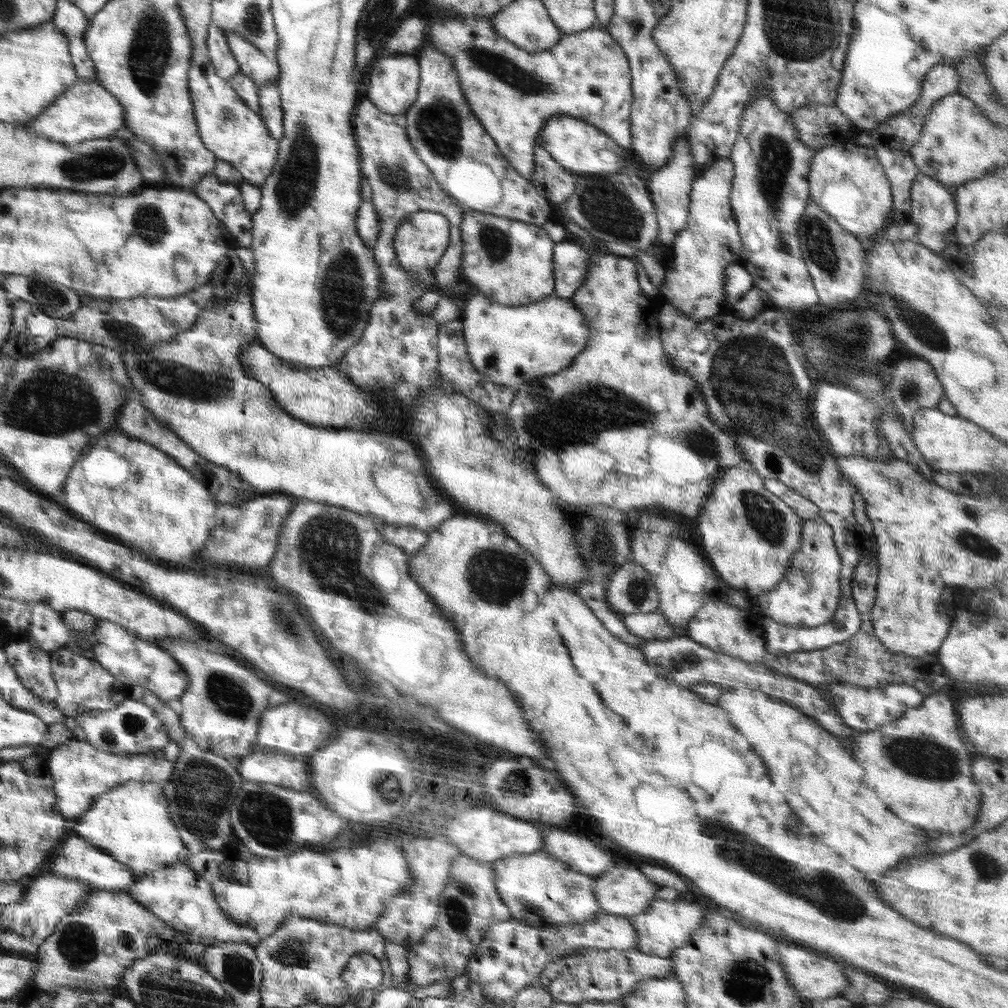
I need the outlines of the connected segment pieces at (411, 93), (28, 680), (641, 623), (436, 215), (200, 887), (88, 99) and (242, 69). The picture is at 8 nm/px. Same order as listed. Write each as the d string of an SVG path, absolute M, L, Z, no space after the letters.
M390 56L374 64L370 74L368 98L380 111L404 114L418 96L420 65L413 56Z
M28 641L13 642L3 649L22 684L42 701L54 701L58 689L53 677L51 655Z
M654 611L653 613L634 613L622 617L626 628L647 641L661 641L676 637L676 631L668 623L668 617L664 612Z
M420 211L409 214L398 230L394 238L394 248L398 264L412 276L418 283L422 283L423 294L436 284L434 270L438 260L442 258L444 250L450 244L449 222L439 212Z
M184 863L166 865L141 876L124 892L130 893L134 900L138 900L139 904L153 912L168 927L184 933L190 941L206 946L215 942L244 942L254 947L261 940L260 933L254 927L229 920L227 913L218 906L212 885Z
M80 77L77 83L61 95L41 116L36 116L32 122L28 122L28 128L32 128L38 136L67 145L88 139L108 139L124 126L124 109L118 101L118 96L103 88L96 78L85 82Z
M224 31L224 35L226 35L230 52L238 61L239 72L249 76L257 86L274 84L277 88L278 78L280 78L278 61L270 60L254 44L246 42L244 36L240 36L240 34Z

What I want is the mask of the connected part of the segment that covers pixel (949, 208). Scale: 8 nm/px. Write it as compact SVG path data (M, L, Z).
M920 172L912 182L910 192L910 218L908 218L908 221L917 225L916 242L936 253L940 253L946 246L944 244L946 233L950 232L956 224L956 220L958 220L958 209L956 209L954 195L940 181Z

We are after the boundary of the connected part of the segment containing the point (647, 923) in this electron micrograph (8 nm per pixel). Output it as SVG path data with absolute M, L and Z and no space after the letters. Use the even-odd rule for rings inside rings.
M658 898L654 904L650 904L650 908L644 914L626 918L629 918L630 923L637 929L638 946L636 946L636 951L648 955L670 957L673 950L684 946L694 932L703 928L706 916L706 910L698 904L666 902L666 900Z

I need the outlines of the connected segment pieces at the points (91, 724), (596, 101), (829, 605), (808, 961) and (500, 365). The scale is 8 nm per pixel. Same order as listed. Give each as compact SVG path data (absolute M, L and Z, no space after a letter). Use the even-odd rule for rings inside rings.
M132 698L110 710L88 711L75 717L66 717L63 723L70 727L74 738L110 754L146 755L150 750L164 749L171 740L168 729L154 709Z
M435 10L426 19L430 23L430 30L426 34L426 42L422 48L436 47L452 57L462 93L472 113L484 125L486 133L496 141L496 145L512 168L526 179L532 180L534 175L536 138L540 130L546 126L546 122L554 116L572 116L587 122L606 133L618 145L630 149L631 106L634 100L630 65L626 53L618 45L618 41L608 33L605 25L592 26L580 32L564 35L552 48L544 52L530 53L500 38L494 32L488 17L446 16L443 11Z
M822 517L814 520L804 519L804 522L802 522L802 544L794 552L792 564L786 570L784 580L778 582L778 586L772 588L770 592L751 596L751 598L754 598L752 602L758 600L758 606L754 604L758 616L766 616L780 624L794 627L815 627L830 623L839 604L841 569L841 560L833 536L834 532L831 526Z
M780 942L778 944L778 955L780 955L780 963L790 979L790 985L794 987L794 991L806 1000L815 1001L816 999L825 999L830 997L840 997L842 992L850 986L850 981L844 973L846 965L842 962L830 959L818 951L801 947L800 945L786 944Z
M479 293L461 305L464 306L462 336L466 339L470 361L474 370L494 383L520 387L524 383L534 383L544 375L556 374L574 363L589 344L590 329L585 314L570 299L552 295L528 305L502 305Z

